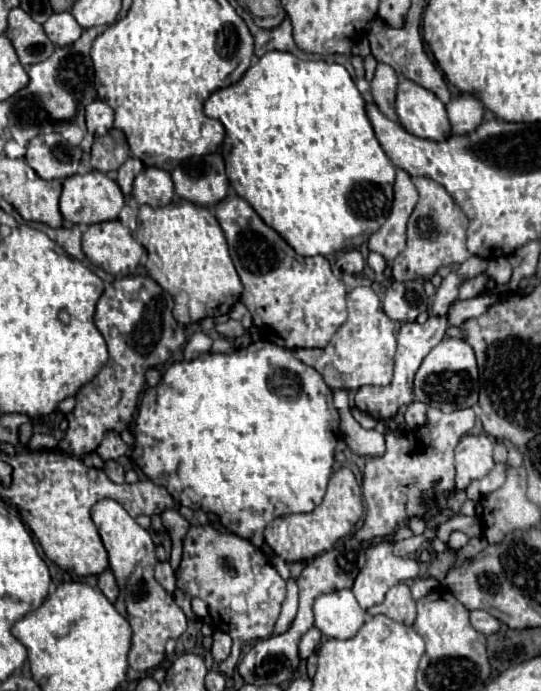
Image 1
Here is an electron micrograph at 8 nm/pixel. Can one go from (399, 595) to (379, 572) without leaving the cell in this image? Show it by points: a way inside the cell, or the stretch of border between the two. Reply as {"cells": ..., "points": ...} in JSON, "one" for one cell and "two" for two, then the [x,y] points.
{"cells":"two","points":[[366,612],[371,607],[380,605],[385,600],[385,595],[391,587],[399,583],[409,583]]}

